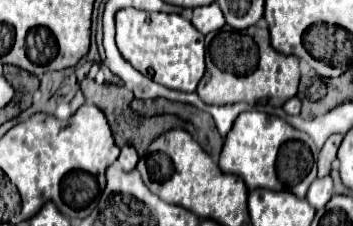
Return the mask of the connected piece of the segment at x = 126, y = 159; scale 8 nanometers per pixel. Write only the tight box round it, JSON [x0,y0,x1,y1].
[117,145,139,171]

